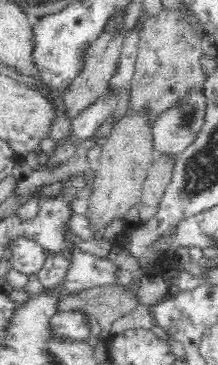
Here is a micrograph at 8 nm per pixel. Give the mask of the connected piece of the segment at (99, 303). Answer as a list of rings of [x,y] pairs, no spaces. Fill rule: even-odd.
[[[136,274],[134,278],[136,283],[130,285],[117,284],[82,293],[58,294],[55,311],[82,313],[96,318],[101,327],[101,336],[106,340],[113,322],[128,315],[142,303],[140,301],[141,274]]]

